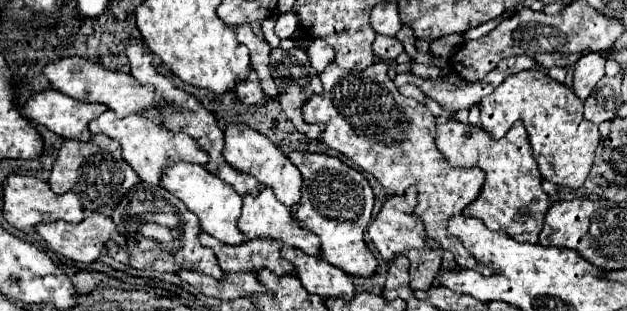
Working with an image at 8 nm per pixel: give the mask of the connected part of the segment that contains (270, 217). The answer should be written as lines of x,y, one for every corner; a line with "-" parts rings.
263,187
257,195
251,195
251,193
243,195
243,209
241,209
241,217
237,221
237,227
241,229
243,235
247,235
247,239
253,239
253,237
283,239
283,243
297,247
307,255
319,255
319,239
311,231
301,229
297,225
297,221
293,221
289,207
279,203
269,187

